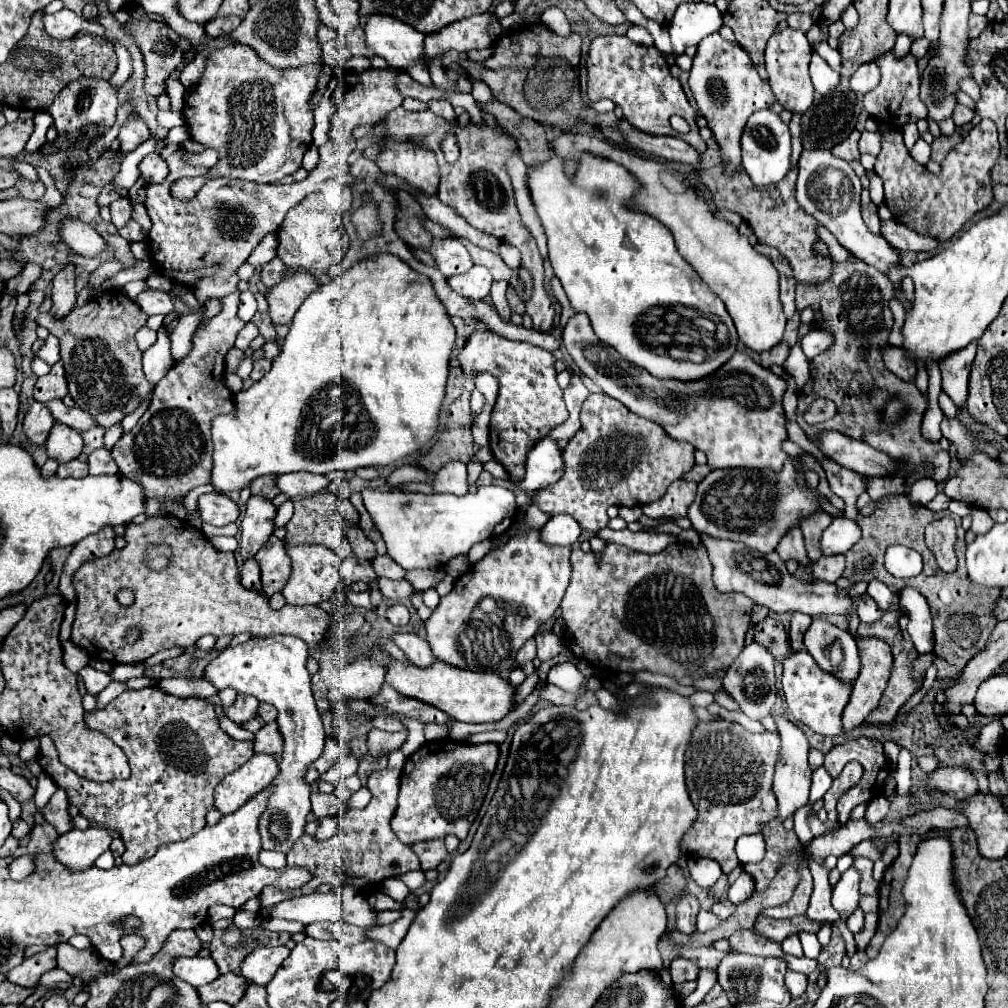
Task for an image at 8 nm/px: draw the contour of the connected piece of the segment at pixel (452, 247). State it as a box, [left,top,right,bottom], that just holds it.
[430,239,474,279]

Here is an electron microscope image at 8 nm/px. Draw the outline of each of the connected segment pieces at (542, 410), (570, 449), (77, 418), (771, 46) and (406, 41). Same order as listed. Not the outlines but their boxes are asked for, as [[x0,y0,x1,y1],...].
[[458,331,568,481],[532,393,694,533],[48,401,98,431],[766,27,814,113],[364,17,432,85]]

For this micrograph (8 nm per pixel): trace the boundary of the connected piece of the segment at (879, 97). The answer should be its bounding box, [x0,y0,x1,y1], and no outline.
[862,51,926,129]

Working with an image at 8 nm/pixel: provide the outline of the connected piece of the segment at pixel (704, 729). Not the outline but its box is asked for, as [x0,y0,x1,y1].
[682,719,780,873]

